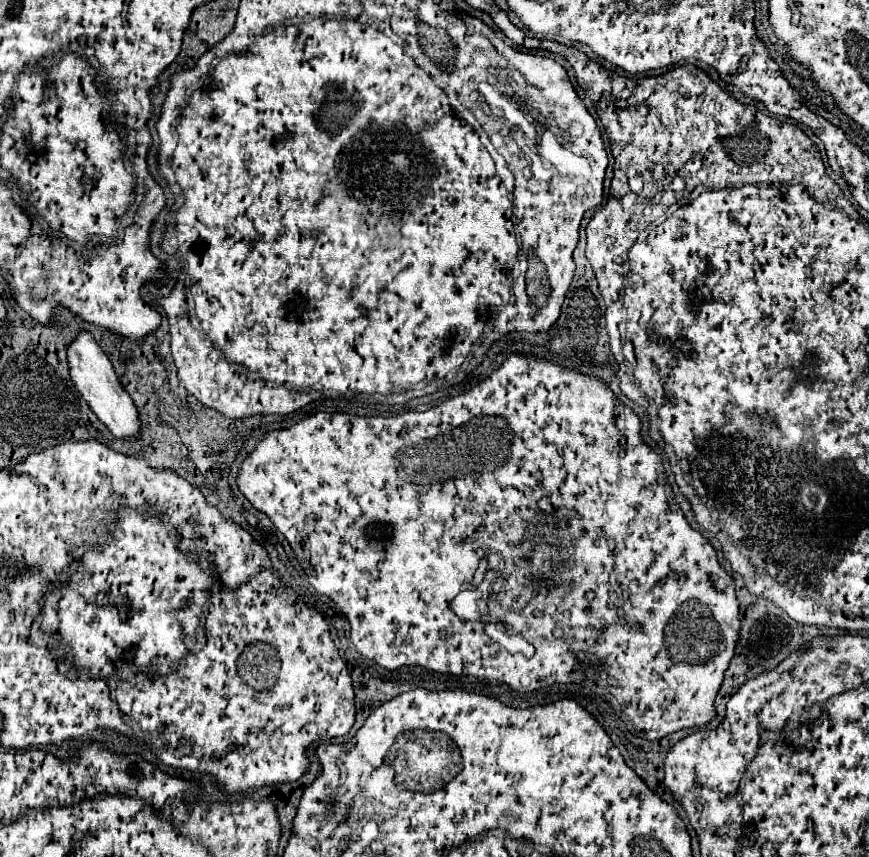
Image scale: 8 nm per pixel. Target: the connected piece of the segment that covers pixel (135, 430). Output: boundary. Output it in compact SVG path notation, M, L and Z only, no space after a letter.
M80 333L78 339L68 347L68 363L70 363L70 377L76 389L80 391L88 407L98 415L98 419L108 427L108 431L116 439L124 439L124 441L140 439L140 419L136 405L120 385L112 363L108 361L106 353L98 347L98 343L92 339L90 333Z

